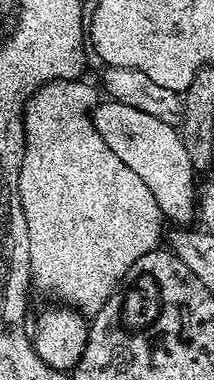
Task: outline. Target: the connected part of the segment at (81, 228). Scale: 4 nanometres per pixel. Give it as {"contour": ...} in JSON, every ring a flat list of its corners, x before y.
{"contour":[[81,78,76,80,52,80,49,84,44,84,25,105,23,113,25,117,25,153,23,154,23,166,19,174,19,198,23,206,23,214,27,218,29,270,32,283,36,287,38,284,43,291,58,296,61,299,58,301,62,305,82,314,95,314,105,305,107,298,111,298,111,294,118,291,119,285,129,276,129,271,134,262,139,258,143,258,143,254,158,251,160,244,157,243,160,240,162,243,163,240,163,232,161,236,163,217,159,210,159,202,155,202,155,194,151,194,151,190,147,190,147,182,143,182,143,178,139,178,139,174,135,174,135,170,123,166,123,162,119,162,119,158,115,158,115,150,111,150,111,146,107,146,107,142,103,142,99,130,93,124,91,115,99,103,98,89,96,87,93,89,91,85,84,84,83,81,84,79]]}

